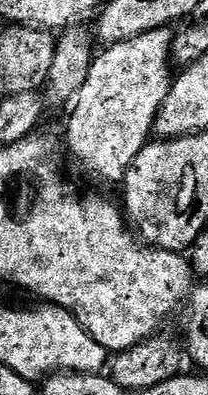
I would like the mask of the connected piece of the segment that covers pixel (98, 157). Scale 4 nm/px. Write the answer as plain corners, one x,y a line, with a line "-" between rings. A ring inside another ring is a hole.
168,26
150,30
146,34
138,34
136,38
105,47
104,53
101,56
99,53
93,59
90,74
86,74
86,82
82,82
82,90
76,92
71,105
73,108
72,117
68,120
68,140
66,136
67,155
71,159
73,156
90,175
108,184
119,185
139,152
149,142
156,126
156,115
160,113
162,102
172,88
173,35
173,29

